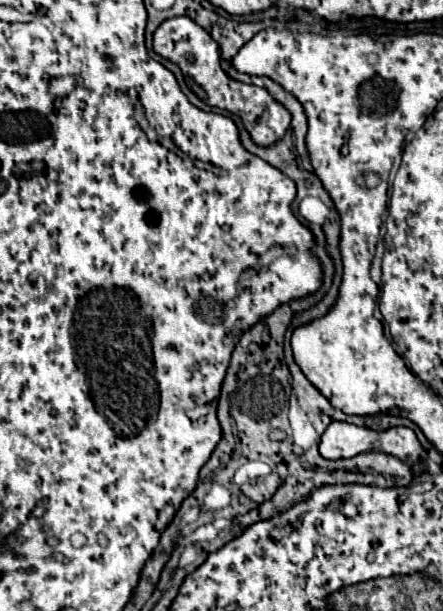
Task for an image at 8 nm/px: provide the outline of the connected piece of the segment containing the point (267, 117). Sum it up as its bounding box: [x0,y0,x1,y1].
[153,16,291,146]

